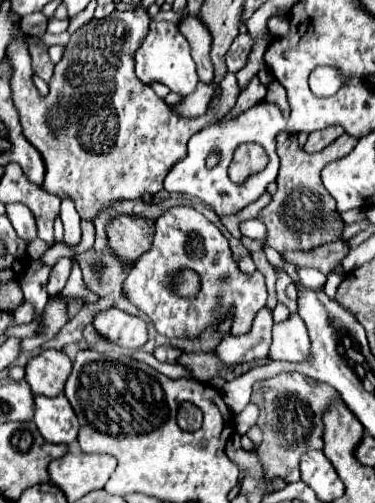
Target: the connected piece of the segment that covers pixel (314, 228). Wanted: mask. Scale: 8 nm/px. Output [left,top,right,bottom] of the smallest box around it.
[261,132,357,252]

